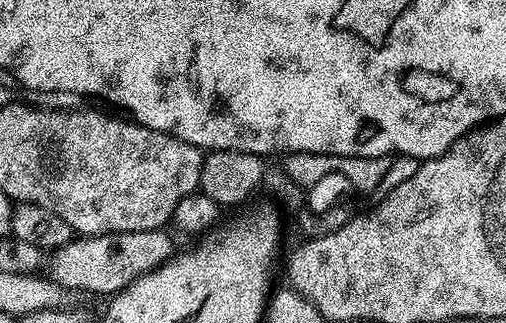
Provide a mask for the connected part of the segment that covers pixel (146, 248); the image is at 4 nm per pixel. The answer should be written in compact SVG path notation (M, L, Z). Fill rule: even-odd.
M169 230L133 231L119 235L75 237L68 245L57 247L48 259L48 278L71 293L87 291L90 295L113 297L134 279L155 271L175 254L174 239Z

